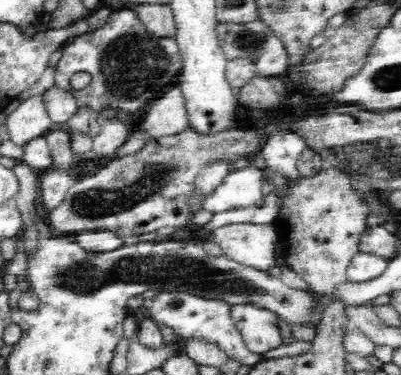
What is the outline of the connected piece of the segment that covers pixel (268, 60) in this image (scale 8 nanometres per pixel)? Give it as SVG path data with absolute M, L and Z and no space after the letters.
M256 19L246 24L218 22L216 34L222 52L228 61L239 57L250 58L256 65L259 74L265 77L277 77L283 73L284 66L287 65L287 52L284 51L284 43L263 21Z

